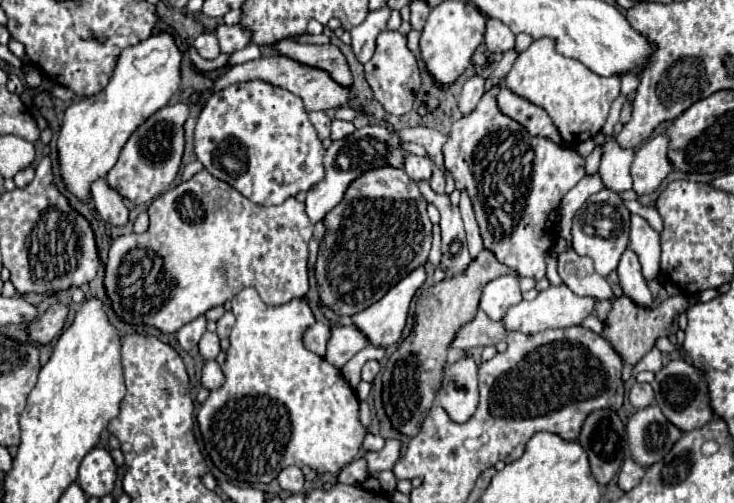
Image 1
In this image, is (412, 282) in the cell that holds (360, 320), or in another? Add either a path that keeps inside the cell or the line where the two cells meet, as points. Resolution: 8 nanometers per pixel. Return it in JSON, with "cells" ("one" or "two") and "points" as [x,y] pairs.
{"cells":"one","points":[[385,302]]}

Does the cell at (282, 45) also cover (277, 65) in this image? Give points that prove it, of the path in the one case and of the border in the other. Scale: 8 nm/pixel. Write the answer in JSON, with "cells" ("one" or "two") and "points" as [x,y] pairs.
{"cells":"two","points":[[277,53],[283,56],[289,56],[290,59],[297,60],[298,63],[308,64],[310,67],[322,68],[323,70],[330,72],[331,76]]}

